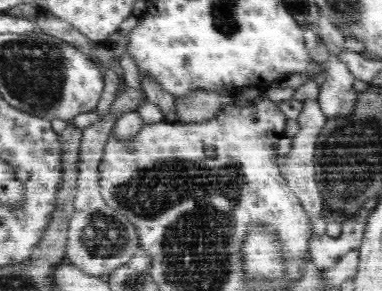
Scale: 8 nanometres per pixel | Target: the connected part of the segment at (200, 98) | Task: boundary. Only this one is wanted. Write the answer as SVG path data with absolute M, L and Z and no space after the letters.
M200 90L194 94L186 94L182 98L174 98L177 117L184 124L209 121L226 109L226 106L234 105L235 101L233 95L208 90Z

